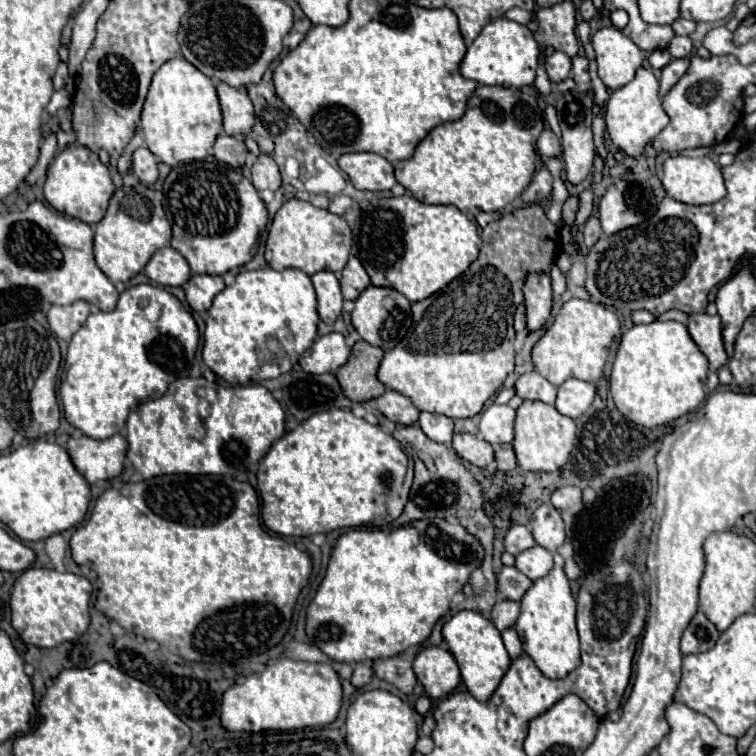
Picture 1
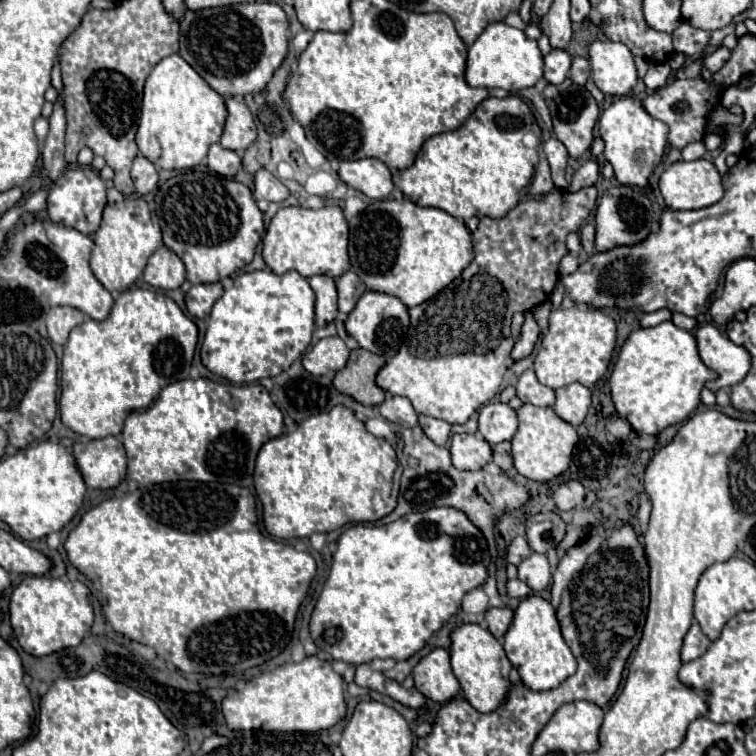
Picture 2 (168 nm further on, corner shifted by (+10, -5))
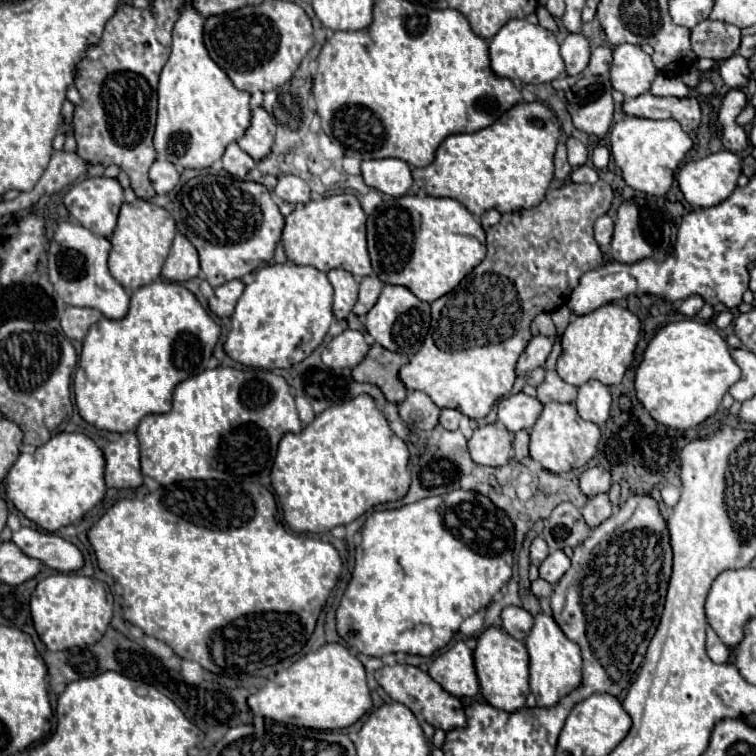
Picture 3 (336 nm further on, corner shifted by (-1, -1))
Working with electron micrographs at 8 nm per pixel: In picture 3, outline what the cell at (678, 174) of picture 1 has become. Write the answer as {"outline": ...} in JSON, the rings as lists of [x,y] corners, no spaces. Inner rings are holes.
{"outline":[[[723,149],[723,151],[713,153],[709,157],[685,163],[679,171],[677,181],[679,181],[681,193],[685,195],[685,199],[691,205],[695,205],[695,207],[715,207],[715,205],[723,203],[733,193],[733,189],[737,187],[739,175],[741,175],[741,159],[733,151]]]}

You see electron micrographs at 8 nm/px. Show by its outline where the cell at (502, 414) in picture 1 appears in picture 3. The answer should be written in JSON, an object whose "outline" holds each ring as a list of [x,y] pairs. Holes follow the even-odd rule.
{"outline":[[[515,393],[515,395],[507,395],[499,401],[499,423],[511,431],[517,433],[521,429],[529,431],[539,413],[543,411],[543,403],[537,397],[529,397],[525,393]]]}

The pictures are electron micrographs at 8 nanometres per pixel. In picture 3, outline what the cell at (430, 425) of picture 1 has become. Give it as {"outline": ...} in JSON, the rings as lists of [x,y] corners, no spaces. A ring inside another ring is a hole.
{"outline":[[[441,409],[441,425],[445,427],[445,429],[457,429],[459,427],[459,421],[461,421],[461,417],[463,417],[463,413],[459,413],[459,411],[455,411],[455,409]]]}

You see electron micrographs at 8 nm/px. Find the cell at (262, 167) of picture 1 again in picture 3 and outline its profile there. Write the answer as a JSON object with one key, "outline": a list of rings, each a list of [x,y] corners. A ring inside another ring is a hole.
{"outline":[[[283,175],[275,187],[275,195],[287,203],[307,203],[311,201],[309,185],[297,175]]]}

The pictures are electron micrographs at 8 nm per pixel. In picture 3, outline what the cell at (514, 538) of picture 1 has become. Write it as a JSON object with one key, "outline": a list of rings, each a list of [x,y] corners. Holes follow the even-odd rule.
{"outline":[[[535,537],[533,543],[531,543],[531,563],[539,567],[539,565],[545,561],[547,555],[549,555],[547,543],[545,543],[541,537]]]}

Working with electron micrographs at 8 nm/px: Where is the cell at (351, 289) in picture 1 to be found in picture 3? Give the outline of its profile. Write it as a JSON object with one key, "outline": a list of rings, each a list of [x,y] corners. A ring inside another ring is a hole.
{"outline":[[[369,275],[369,277],[363,277],[361,279],[361,287],[359,287],[359,299],[357,299],[357,305],[353,307],[353,313],[363,317],[369,313],[369,309],[375,305],[375,301],[379,299],[379,293],[381,293],[381,287],[383,283],[379,281],[379,277],[375,275]]]}

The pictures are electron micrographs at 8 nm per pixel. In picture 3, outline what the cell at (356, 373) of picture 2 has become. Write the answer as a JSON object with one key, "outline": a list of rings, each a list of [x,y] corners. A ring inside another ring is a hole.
{"outline":[[[375,343],[367,357],[353,369],[353,379],[359,383],[375,383],[385,393],[387,401],[399,403],[407,395],[407,387],[399,379],[399,369],[407,361],[407,355],[387,351]]]}

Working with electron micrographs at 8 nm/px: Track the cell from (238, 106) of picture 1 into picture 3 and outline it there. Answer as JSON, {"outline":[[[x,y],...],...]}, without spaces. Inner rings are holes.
{"outline":[[[255,107],[251,125],[249,125],[247,133],[237,143],[255,161],[261,161],[271,153],[273,137],[275,137],[275,121],[273,121],[273,117],[263,107]]]}

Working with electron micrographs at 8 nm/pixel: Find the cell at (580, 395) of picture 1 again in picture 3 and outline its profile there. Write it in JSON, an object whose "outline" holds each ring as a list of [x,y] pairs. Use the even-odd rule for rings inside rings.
{"outline":[[[587,381],[579,387],[579,395],[575,399],[575,407],[585,421],[603,425],[609,419],[611,411],[611,391],[601,381]]]}

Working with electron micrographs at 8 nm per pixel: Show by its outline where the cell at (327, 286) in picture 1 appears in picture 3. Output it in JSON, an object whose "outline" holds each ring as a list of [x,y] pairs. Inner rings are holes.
{"outline":[[[331,269],[327,273],[333,289],[335,289],[335,301],[333,301],[333,315],[335,319],[345,319],[349,311],[353,309],[359,293],[359,283],[355,277],[345,269]]]}

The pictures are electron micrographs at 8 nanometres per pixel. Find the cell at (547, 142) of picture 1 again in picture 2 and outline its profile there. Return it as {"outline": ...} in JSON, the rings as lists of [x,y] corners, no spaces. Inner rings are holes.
{"outline":[[[550,137],[548,141],[542,143],[542,151],[550,163],[550,169],[552,169],[552,179],[554,179],[554,185],[560,189],[560,191],[568,191],[568,181],[564,179],[564,171],[566,171],[566,165],[568,165],[568,153],[566,153],[566,147]]]}

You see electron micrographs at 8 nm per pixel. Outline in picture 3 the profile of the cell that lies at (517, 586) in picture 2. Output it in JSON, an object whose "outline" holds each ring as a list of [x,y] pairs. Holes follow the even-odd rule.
{"outline":[[[537,579],[537,581],[531,583],[531,591],[533,591],[533,595],[537,599],[543,599],[543,597],[549,597],[549,593],[553,591],[553,585],[547,583],[547,581],[543,581],[543,579]]]}

